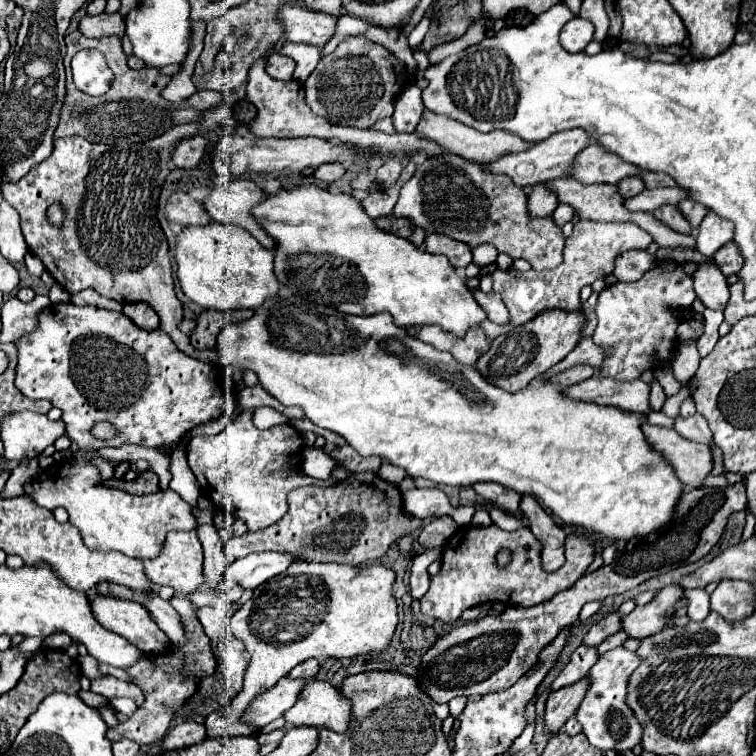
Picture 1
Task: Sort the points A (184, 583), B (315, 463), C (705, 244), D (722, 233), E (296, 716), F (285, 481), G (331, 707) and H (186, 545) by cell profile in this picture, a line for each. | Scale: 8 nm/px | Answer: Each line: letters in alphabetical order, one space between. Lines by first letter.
A H
B
C D
E G
F

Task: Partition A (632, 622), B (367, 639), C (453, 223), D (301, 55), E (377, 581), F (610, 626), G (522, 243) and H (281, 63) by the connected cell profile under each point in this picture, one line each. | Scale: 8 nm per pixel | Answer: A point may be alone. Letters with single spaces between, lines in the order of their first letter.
A
B E
C G
D
F
H

